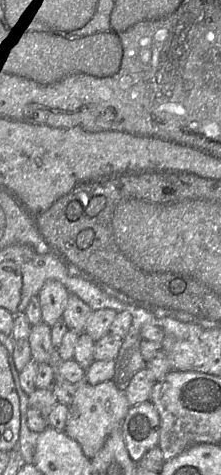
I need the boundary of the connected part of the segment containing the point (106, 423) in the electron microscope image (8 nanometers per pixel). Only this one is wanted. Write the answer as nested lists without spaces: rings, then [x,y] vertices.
[[[113,380],[97,385],[83,381],[77,385],[74,399],[69,405],[64,432],[81,446],[86,457],[92,459],[103,447],[108,435],[120,428],[130,407],[125,391],[118,389]]]

